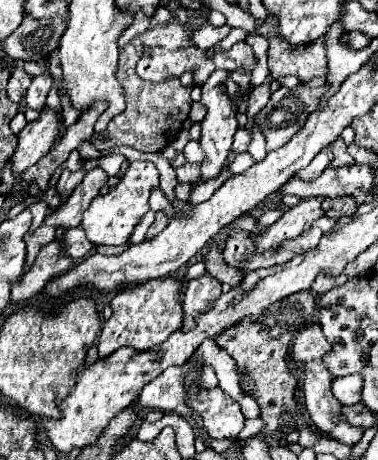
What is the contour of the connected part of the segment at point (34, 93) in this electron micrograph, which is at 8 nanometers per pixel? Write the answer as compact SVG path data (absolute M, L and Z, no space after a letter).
M42 72L40 76L34 76L32 84L30 84L28 92L26 92L28 108L44 108L46 96L48 96L52 86L54 86L54 78L52 78L50 72Z

